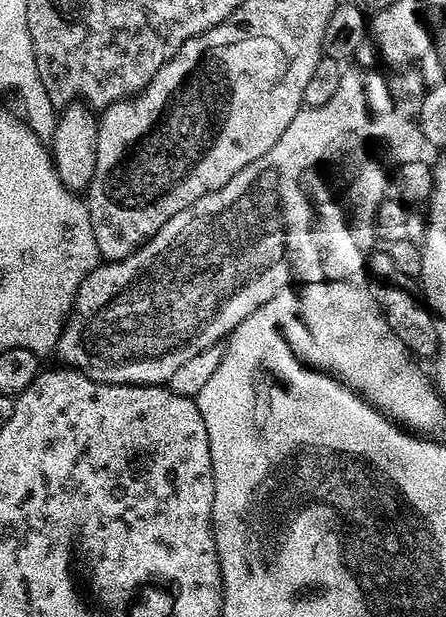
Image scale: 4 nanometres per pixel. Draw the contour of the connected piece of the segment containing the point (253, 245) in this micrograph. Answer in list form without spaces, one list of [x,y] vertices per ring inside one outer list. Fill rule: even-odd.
[[[405,67],[400,71],[385,71],[380,73],[377,69],[349,69],[346,68],[339,79],[339,91],[335,91],[333,98],[323,107],[314,109],[302,108],[291,119],[287,131],[279,135],[279,143],[267,151],[267,155],[259,155],[255,163],[247,163],[239,175],[234,175],[223,187],[203,195],[203,199],[195,199],[191,207],[179,211],[175,219],[167,219],[163,227],[144,245],[139,246],[130,257],[124,257],[121,261],[111,261],[97,266],[83,283],[77,292],[77,298],[73,301],[73,310],[69,312],[65,322],[65,328],[61,330],[61,338],[55,350],[62,366],[70,369],[78,369],[83,375],[95,379],[99,383],[111,383],[112,385],[165,385],[171,379],[171,374],[179,367],[187,363],[187,359],[195,359],[199,351],[207,347],[224,342],[251,311],[263,307],[267,299],[275,299],[279,291],[296,287],[298,285],[310,285],[311,283],[323,283],[324,281],[348,281],[356,278],[356,273],[364,274],[369,263],[369,254],[374,252],[378,244],[375,231],[375,211],[387,199],[390,172],[403,163],[415,163],[422,160],[423,151],[427,146],[423,139],[423,131],[419,131],[419,103],[423,99],[427,86],[423,83],[416,68]]]

